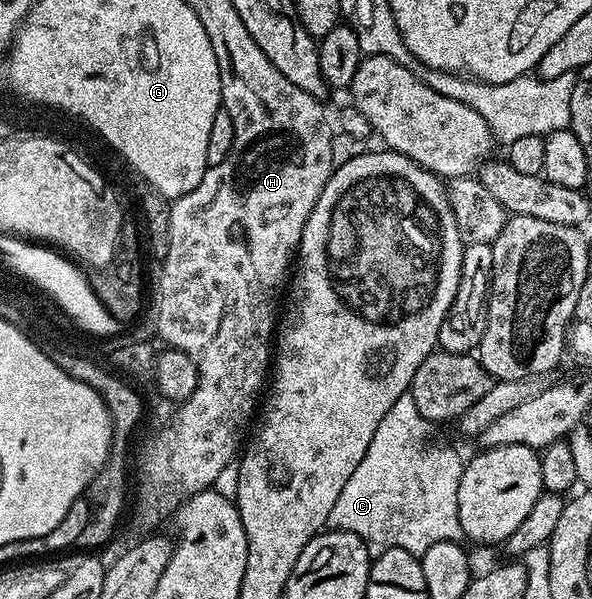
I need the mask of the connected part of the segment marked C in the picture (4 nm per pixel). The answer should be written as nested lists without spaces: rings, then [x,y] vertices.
[[[411,395],[399,396],[391,404],[391,412],[379,420],[359,468],[343,484],[343,492],[331,508],[329,526],[355,532],[373,556],[387,552],[387,548],[403,548],[419,556],[431,544],[458,541],[462,537],[457,515],[459,480],[465,462],[445,446],[429,446],[429,430],[430,422],[419,416]]]

